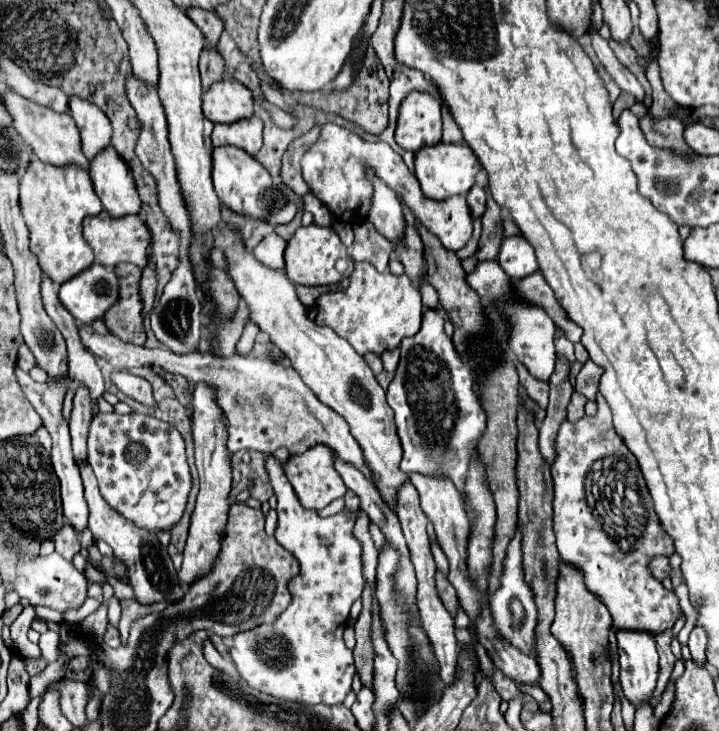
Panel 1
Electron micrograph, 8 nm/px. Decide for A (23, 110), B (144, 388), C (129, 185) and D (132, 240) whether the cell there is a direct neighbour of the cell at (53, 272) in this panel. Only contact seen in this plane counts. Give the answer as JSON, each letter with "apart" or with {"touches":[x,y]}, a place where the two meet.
{"A":{"touches":[80,167]},"B":"apart","C":{"touches":[95,189]},"D":{"touches":[83,235]}}

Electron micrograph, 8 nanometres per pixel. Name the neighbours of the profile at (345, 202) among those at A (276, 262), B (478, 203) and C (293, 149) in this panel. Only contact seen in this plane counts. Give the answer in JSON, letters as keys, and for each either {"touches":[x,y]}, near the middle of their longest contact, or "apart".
{"A":"apart","B":{"touches":[468,207]},"C":{"touches":[303,155]}}

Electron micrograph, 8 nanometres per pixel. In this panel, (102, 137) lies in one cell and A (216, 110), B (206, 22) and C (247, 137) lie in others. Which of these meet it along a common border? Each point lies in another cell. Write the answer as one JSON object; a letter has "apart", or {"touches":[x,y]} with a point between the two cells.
{"A":"apart","B":"apart","C":"apart"}

